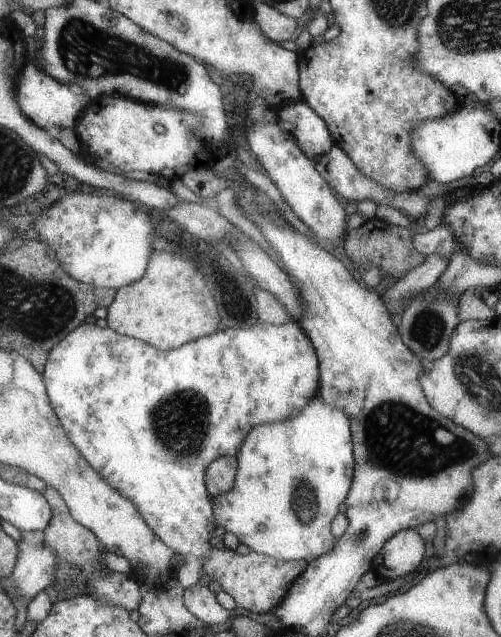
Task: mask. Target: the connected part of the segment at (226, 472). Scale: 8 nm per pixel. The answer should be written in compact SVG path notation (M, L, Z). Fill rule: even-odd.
M219 456L206 470L206 489L209 498L220 496L234 487L237 460L234 456Z

